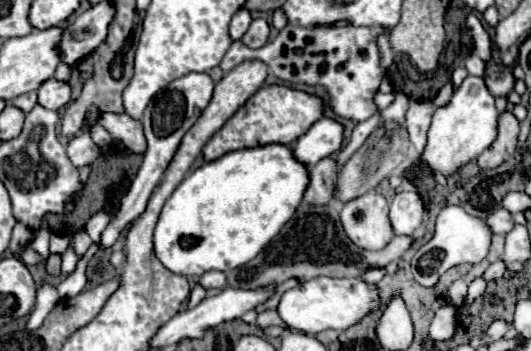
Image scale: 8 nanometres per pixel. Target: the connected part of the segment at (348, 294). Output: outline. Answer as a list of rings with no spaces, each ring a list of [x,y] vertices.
[[[312,278],[282,294],[278,304],[280,318],[292,328],[304,334],[318,334],[322,330],[348,330],[364,316],[380,308],[380,290],[376,284],[368,284],[360,278]]]

